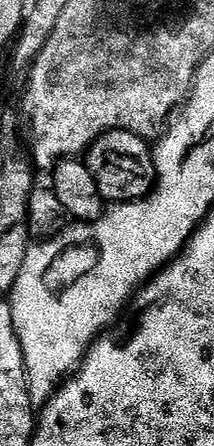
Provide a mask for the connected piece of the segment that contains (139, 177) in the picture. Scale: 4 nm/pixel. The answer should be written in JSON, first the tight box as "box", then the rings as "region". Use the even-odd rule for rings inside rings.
{"box":[86,131,156,205],"region":[[[106,131],[102,137],[98,137],[93,141],[91,147],[86,152],[86,166],[88,171],[94,177],[94,181],[98,185],[98,193],[101,199],[107,201],[109,204],[115,205],[118,203],[132,203],[135,199],[145,199],[152,192],[152,188],[156,182],[156,166],[152,160],[152,151],[150,150],[149,140],[140,139],[134,133],[129,131]]]}

